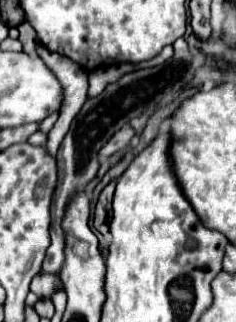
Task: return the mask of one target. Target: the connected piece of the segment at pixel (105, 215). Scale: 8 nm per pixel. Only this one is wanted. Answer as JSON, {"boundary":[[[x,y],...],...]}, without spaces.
{"boundary":[[[109,182],[109,184],[105,186],[105,190],[101,192],[99,202],[97,202],[97,208],[95,208],[95,222],[93,222],[93,226],[95,226],[103,236],[109,232],[109,222],[111,222],[111,216],[113,216],[113,210],[111,210],[113,192],[115,192],[115,182]]]}

